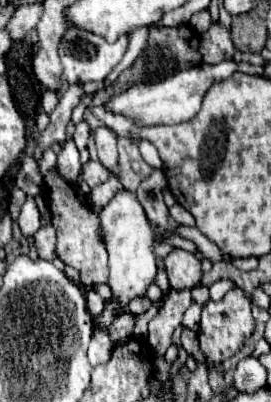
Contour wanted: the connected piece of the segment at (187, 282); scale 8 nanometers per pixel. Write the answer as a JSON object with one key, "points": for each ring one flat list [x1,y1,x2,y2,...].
{"points":[[179,248,165,258,165,268,169,276,169,286,175,290,191,290,203,278,201,262,195,258,195,254]]}

